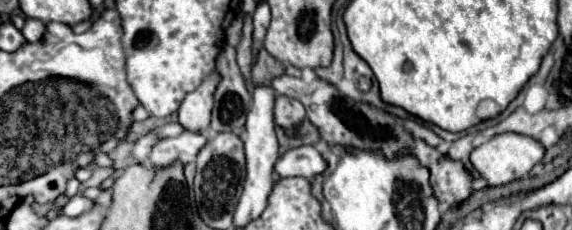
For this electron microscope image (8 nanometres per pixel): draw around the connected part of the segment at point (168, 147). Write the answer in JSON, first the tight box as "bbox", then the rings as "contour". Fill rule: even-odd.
{"bbox":[150,131,208,169],"contour":[[[184,131],[178,137],[170,137],[170,139],[162,139],[150,153],[150,165],[160,169],[160,167],[168,167],[174,161],[194,161],[198,151],[206,145],[208,137],[204,133],[190,133]]]}

